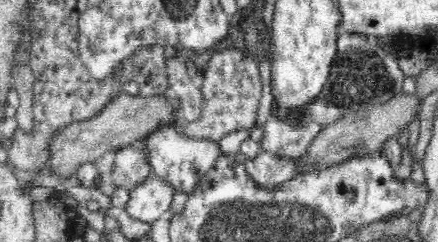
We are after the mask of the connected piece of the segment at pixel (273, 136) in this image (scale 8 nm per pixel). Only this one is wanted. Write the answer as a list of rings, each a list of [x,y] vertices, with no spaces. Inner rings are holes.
[[[287,118],[269,120],[265,124],[263,148],[280,156],[305,157],[315,138],[321,132],[321,124],[315,122],[293,125]]]

